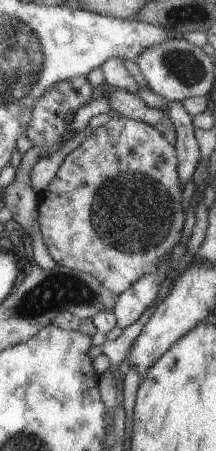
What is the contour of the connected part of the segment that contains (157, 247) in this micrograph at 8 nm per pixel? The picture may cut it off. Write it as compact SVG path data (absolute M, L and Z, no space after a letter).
M112 113L110 117L110 120L95 128L93 132L87 131L85 140L65 156L57 168L55 176L39 195L36 220L43 245L56 265L93 276L103 286L103 289L109 290L113 296L117 296L127 290L135 280L140 280L141 276L147 272L153 272L157 268L159 260L163 260L167 254L171 254L173 247L179 243L186 216L181 210L182 188L177 180L178 168L174 147L166 142L153 126L149 126L141 120L132 120Z

